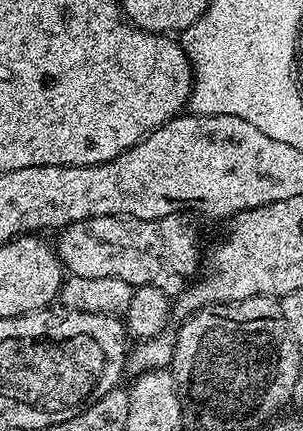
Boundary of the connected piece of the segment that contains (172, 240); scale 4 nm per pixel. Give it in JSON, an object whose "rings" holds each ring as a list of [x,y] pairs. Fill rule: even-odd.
{"rings":[[[185,214],[159,219],[124,219],[121,215],[109,215],[76,221],[57,232],[58,260],[76,277],[119,278],[134,289],[155,286],[172,297],[172,273],[186,273],[193,280],[204,259],[198,231],[186,219],[189,218]]]}

